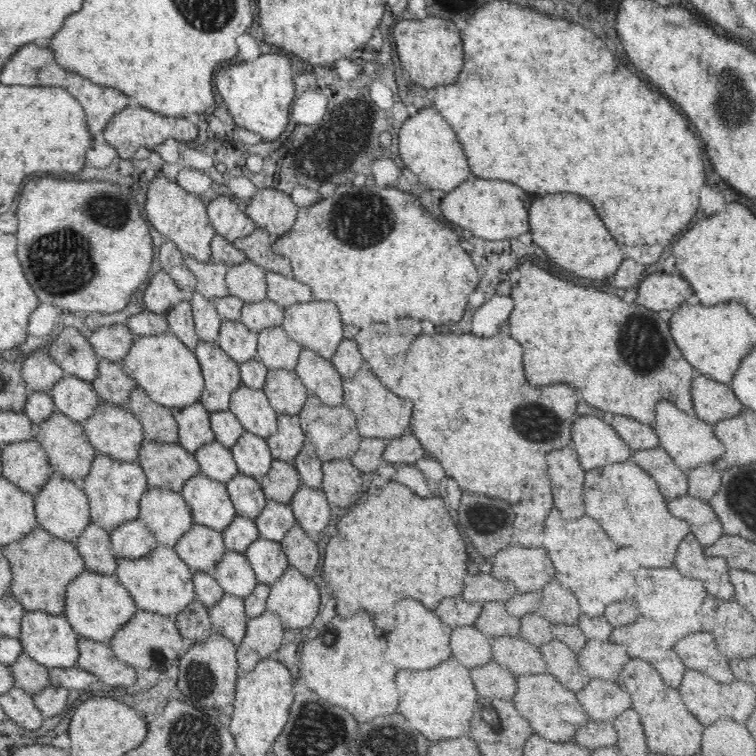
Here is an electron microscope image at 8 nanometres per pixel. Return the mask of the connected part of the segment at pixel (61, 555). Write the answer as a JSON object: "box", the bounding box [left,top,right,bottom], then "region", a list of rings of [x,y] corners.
{"box":[2,528,86,615],"region":[[[37,528],[19,541],[11,542],[2,548],[10,563],[10,593],[26,611],[38,610],[51,615],[64,615],[66,588],[78,574],[86,570],[84,559],[78,552],[75,542],[56,538],[46,529]]]}

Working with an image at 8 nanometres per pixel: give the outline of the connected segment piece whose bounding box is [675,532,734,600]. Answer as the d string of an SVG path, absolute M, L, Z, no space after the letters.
M691 532L679 544L675 556L676 566L680 566L687 576L702 580L706 592L719 599L733 600L734 585L728 575L730 568L726 559L710 557L704 549Z

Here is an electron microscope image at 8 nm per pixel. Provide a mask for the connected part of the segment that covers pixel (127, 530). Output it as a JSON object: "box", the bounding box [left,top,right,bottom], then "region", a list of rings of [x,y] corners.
{"box":[109,518,158,558],"region":[[[139,518],[122,522],[109,535],[118,557],[142,558],[158,547],[157,538]]]}

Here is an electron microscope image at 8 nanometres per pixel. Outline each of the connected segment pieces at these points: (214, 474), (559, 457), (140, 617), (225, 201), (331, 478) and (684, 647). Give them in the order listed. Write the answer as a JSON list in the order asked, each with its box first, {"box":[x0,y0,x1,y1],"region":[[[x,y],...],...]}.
[{"box":[194,440,239,484],"region":[[[216,440],[201,446],[194,456],[200,465],[202,474],[218,482],[226,484],[239,473],[238,465],[230,449]]]},{"box":[550,446,585,517],"region":[[[572,446],[554,452],[554,462],[550,468],[554,510],[564,517],[584,516],[585,471],[580,465],[578,453]]]},{"box":[108,609,180,668],"region":[[[137,609],[136,614],[108,642],[110,649],[114,651],[114,655],[122,662],[136,668],[156,668],[160,664],[160,660],[152,660],[158,648],[162,650],[164,646],[174,646],[174,642],[180,640],[180,631],[176,626],[174,617],[159,615],[150,611]]]},{"box":[207,195,258,243],"region":[[[220,195],[208,204],[207,214],[210,225],[217,234],[229,242],[236,243],[237,240],[250,237],[250,234],[258,229],[240,209],[236,202],[232,202],[230,196]]]},{"box":[322,459,363,509],"region":[[[349,459],[322,462],[322,476],[322,491],[332,507],[346,509],[363,494],[362,474]]]},{"box":[674,632,736,683],"region":[[[708,632],[686,634],[676,642],[674,650],[688,670],[703,672],[720,683],[732,683],[736,679],[728,658],[720,654],[714,636]]]}]

